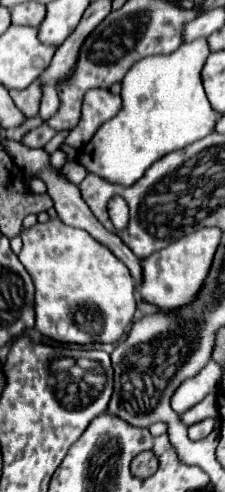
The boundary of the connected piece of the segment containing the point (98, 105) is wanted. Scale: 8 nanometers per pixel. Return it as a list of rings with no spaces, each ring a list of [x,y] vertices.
[[[90,90],[84,98],[82,118],[78,126],[70,132],[70,136],[64,140],[64,144],[72,148],[84,146],[106,120],[118,114],[120,108],[122,108],[120,96],[114,96],[108,90]]]

